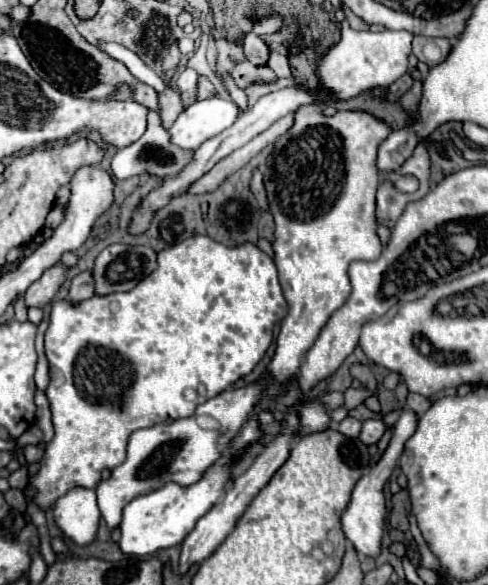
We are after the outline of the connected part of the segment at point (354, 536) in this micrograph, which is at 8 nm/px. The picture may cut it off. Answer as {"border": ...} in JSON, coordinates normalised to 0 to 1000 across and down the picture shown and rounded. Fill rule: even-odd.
{"border":[[[828,703],[816,716],[816,723],[807,726],[807,744],[803,744],[803,754],[787,774],[787,781],[758,802],[742,812],[742,819],[730,826],[730,832],[721,836],[721,853],[717,853],[717,863],[713,870],[705,874],[701,880],[701,904],[705,904],[705,915],[709,921],[730,935],[730,942],[738,949],[754,949],[754,952],[770,952],[779,945],[779,932],[783,932],[783,897],[787,897],[787,877],[791,877],[791,867],[787,867],[787,829],[791,822],[799,819],[807,798],[811,798],[811,788],[828,768],[828,757],[836,754],[836,747],[852,737],[852,706],[844,703]]]}

